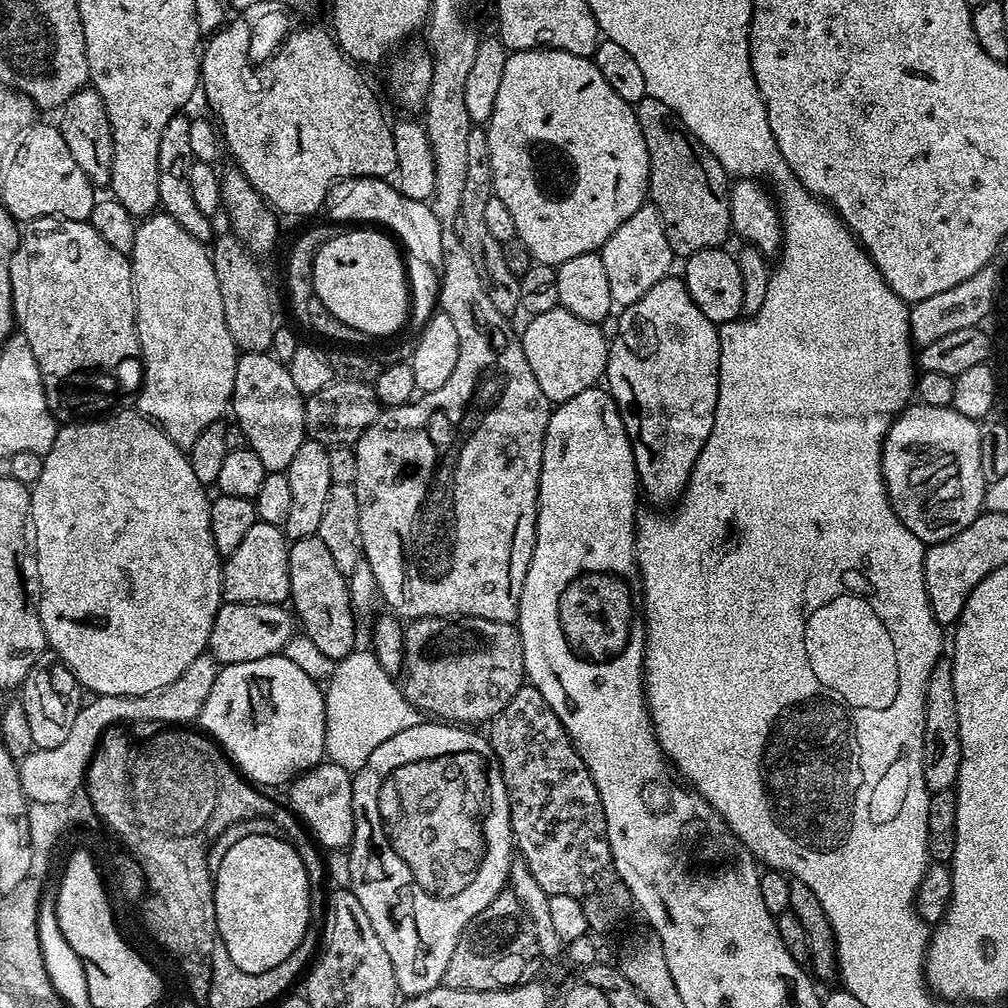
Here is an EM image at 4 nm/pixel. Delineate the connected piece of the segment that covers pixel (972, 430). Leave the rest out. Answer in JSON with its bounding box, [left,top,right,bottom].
[882,402,986,546]

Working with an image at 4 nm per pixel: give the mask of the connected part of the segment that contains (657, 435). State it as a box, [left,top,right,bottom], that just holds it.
[606,274,720,506]

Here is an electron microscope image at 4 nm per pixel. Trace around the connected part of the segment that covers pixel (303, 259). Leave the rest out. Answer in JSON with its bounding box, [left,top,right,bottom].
[284,222,366,344]

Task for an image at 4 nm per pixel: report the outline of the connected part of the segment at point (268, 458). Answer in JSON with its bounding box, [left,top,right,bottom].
[230,352,305,473]

